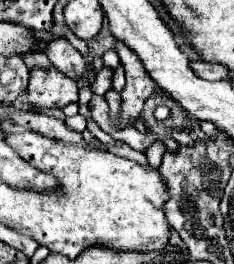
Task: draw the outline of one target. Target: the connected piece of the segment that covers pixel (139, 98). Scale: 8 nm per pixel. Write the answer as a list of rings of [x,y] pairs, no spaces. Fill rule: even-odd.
[[[115,42],[115,50],[121,58],[121,64],[125,68],[125,78],[127,78],[127,84],[121,90],[119,128],[127,128],[133,126],[135,120],[139,120],[145,100],[155,92],[155,82],[145,72],[141,60],[123,42]]]

